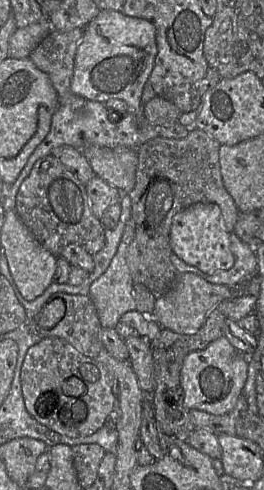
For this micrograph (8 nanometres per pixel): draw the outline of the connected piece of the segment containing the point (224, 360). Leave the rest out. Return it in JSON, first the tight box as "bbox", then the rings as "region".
{"bbox":[181,336,248,414],"region":[[[222,336],[207,347],[189,353],[181,369],[181,385],[184,406],[187,410],[198,409],[212,414],[229,414],[235,407],[248,376],[248,355],[238,351]]]}

